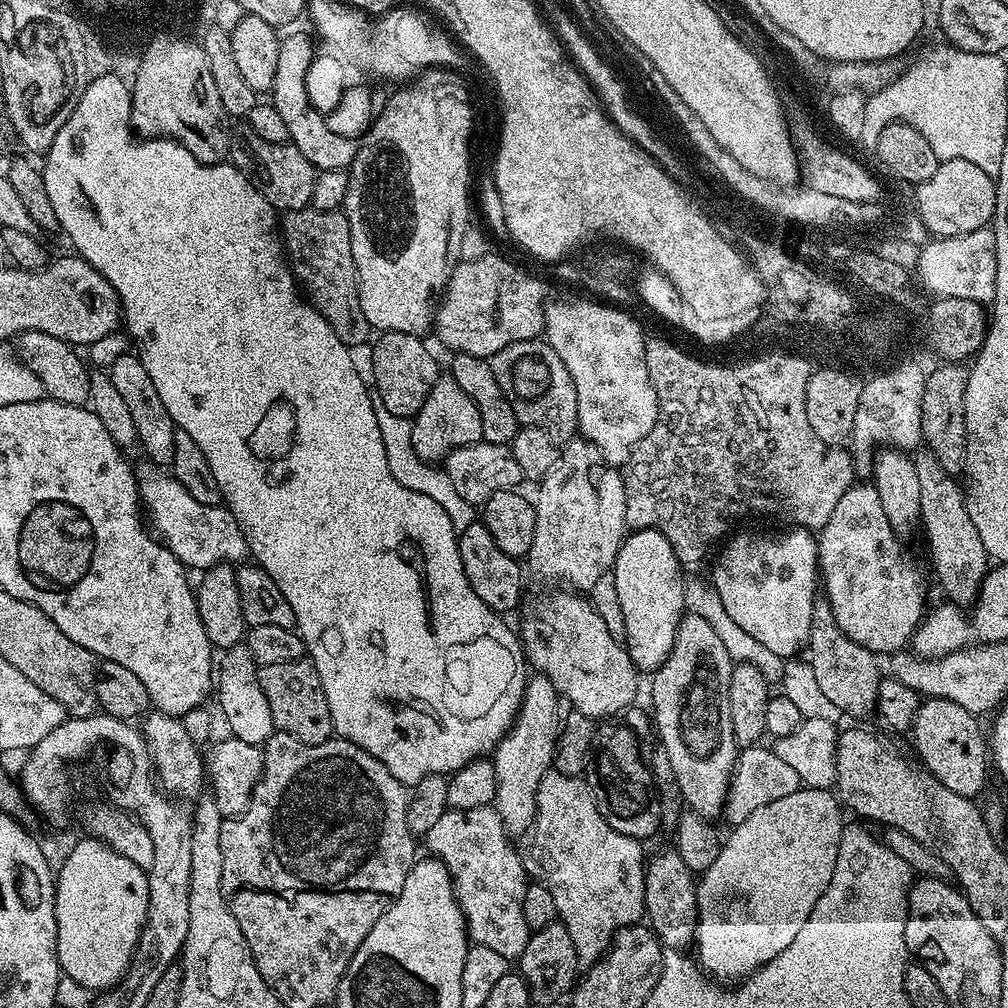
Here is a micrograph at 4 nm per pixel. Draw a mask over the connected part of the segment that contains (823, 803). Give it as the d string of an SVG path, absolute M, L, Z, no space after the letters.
M800 787L794 794L786 794L786 798L778 798L778 802L770 802L770 806L761 806L746 818L746 822L735 825L731 829L732 833L726 836L721 843L718 858L710 862L710 866L704 872L699 873L696 881L696 931L694 933L694 949L696 948L695 959L699 967L713 981L716 982L740 982L752 975L762 966L770 964L774 958L782 954L798 938L798 930L802 930L802 925L806 923L806 918L814 910L818 898L830 886L830 878L834 874L834 866L838 862L838 846L840 845L840 836L844 833L846 820L840 817L842 805L835 795L827 788L805 788Z

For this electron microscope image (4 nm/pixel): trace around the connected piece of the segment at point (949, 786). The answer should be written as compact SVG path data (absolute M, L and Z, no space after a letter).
M928 698L921 703L910 729L912 744L916 747L917 754L920 755L919 763L933 778L942 782L942 786L946 786L946 790L969 798L979 797L979 792L983 790L984 783L988 780L988 772L990 776L990 749L986 732L985 729L984 732L980 729L980 724L976 720L979 719L973 713L962 710L962 706L958 706L958 702Z

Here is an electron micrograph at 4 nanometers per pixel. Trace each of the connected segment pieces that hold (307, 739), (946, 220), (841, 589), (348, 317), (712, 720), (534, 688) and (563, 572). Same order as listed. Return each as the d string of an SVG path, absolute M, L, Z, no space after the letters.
M291 660L259 665L262 694L270 702L270 718L273 729L298 738L303 744L321 744L333 739L330 706L326 706L326 694L318 678L318 670L311 660Z
M942 160L938 170L930 174L924 184L915 185L915 210L933 237L970 234L970 230L987 228L993 223L996 214L996 182L993 176L986 174L982 166L965 160Z
M872 482L853 483L842 494L830 522L819 529L816 545L818 576L822 581L823 595L830 602L838 626L854 642L877 654L891 654L909 647L912 635L926 615L924 608L924 576L920 568L904 553L901 537L897 536L882 510L881 499Z
M311 206L299 208L297 212L287 213L283 217L282 243L292 275L312 307L321 312L326 322L330 322L334 334L338 334L343 344L367 345L370 329L360 305L360 281L356 279L348 217L340 210L323 212Z
M688 614L680 621L674 646L666 662L655 669L651 677L654 728L658 733L659 743L666 750L666 754L670 754L670 766L674 766L674 774L678 777L680 799L691 811L705 818L719 817L723 813L732 772L736 769L738 745L734 738L728 705L728 683L733 663L714 626L710 626L710 622L703 618Z
M533 675L524 688L520 709L512 729L500 739L494 753L496 766L496 799L494 807L502 818L502 826L509 837L517 838L529 831L536 820L536 795L542 778L553 767L556 743L560 737L562 697L547 678Z
M573 438L559 449L554 466L538 487L534 495L534 542L526 557L529 570L572 590L592 589L594 582L611 569L626 535L623 475L604 461L598 446Z

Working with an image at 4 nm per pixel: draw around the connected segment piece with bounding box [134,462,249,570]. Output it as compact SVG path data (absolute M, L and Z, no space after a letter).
M137 463L134 468L143 507L147 511L148 508L152 511L152 520L156 523L157 530L161 532L159 535L162 537L163 543L180 559L180 563L184 565L185 569L193 570L192 568L197 568L197 570L203 570L225 562L240 562L249 555L248 543L244 541L242 530L227 507L196 501L186 491L186 486L182 486L182 482L178 482L175 476L153 466L151 463L143 463L140 465Z

